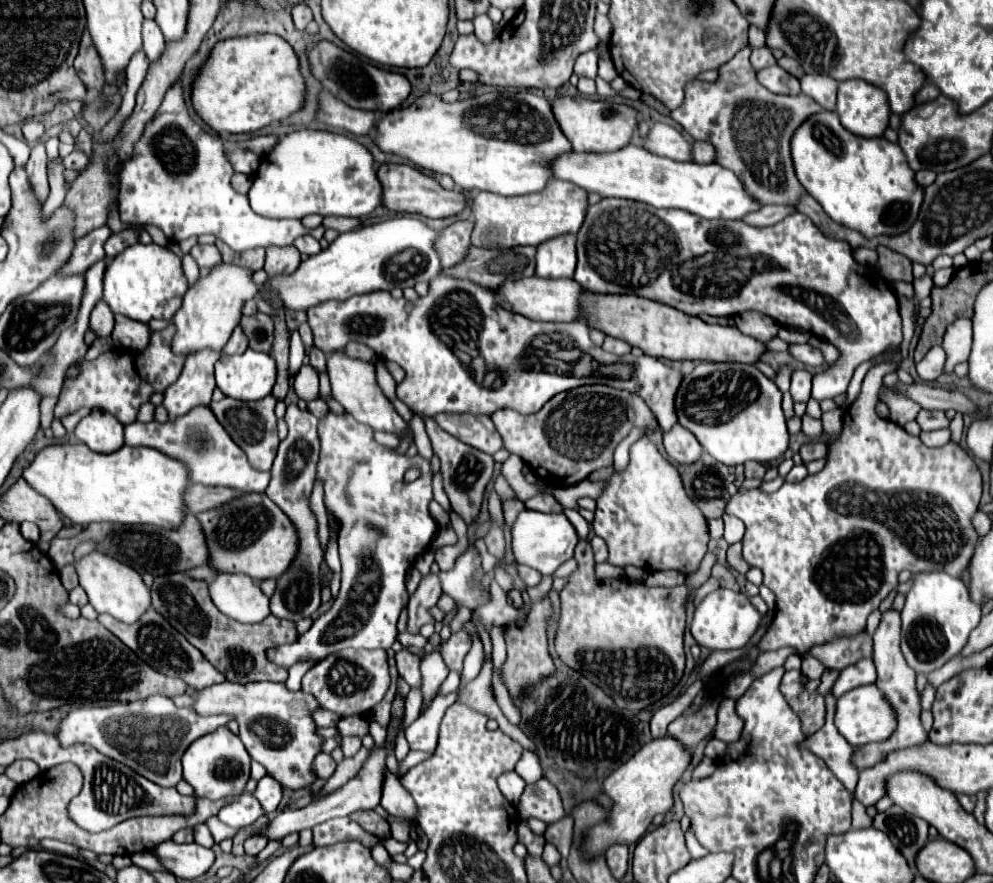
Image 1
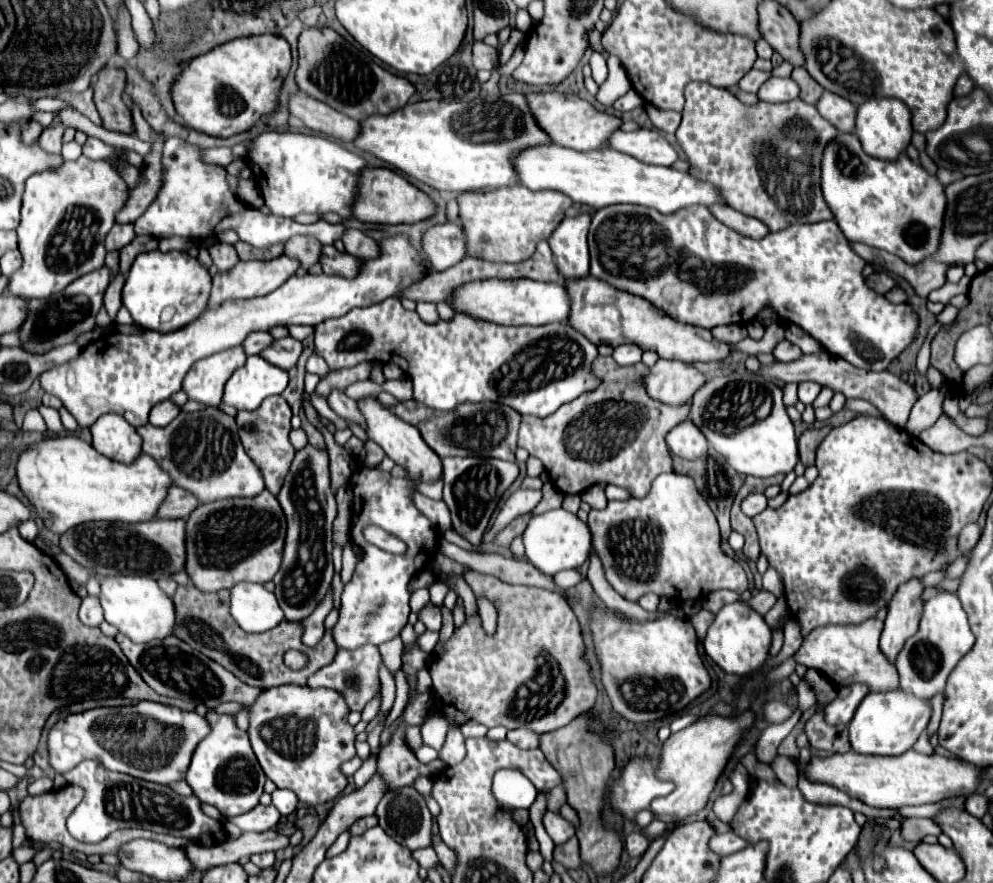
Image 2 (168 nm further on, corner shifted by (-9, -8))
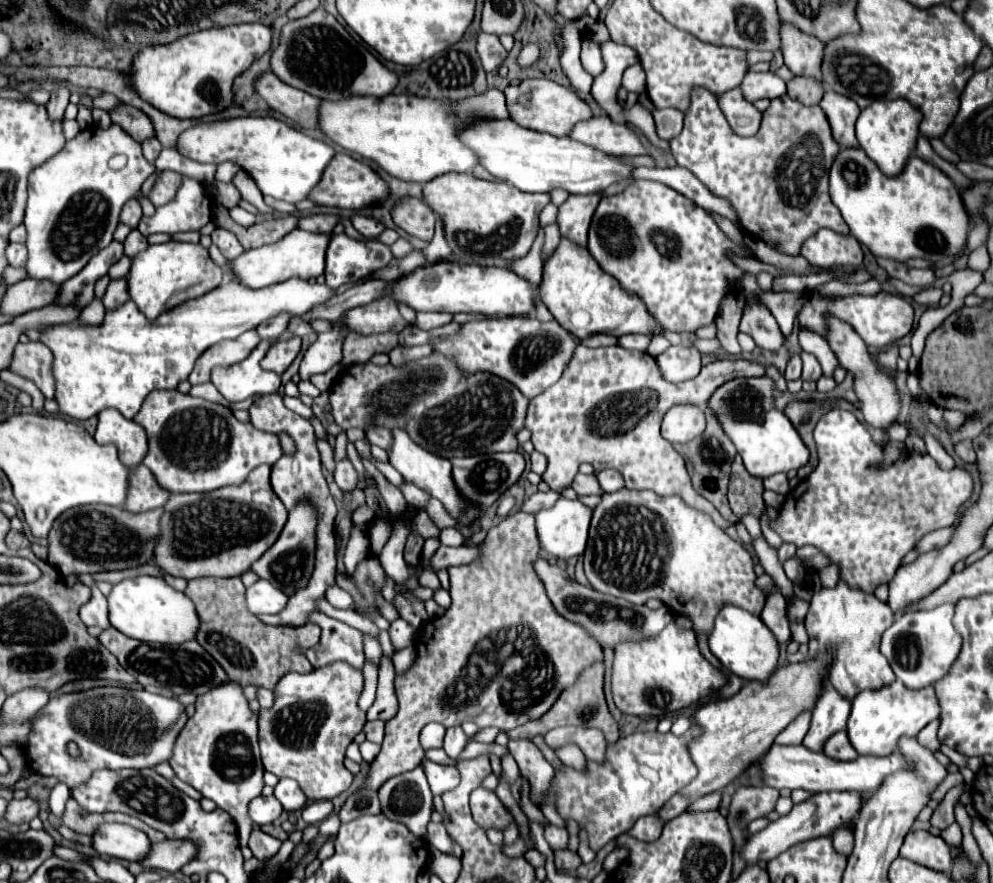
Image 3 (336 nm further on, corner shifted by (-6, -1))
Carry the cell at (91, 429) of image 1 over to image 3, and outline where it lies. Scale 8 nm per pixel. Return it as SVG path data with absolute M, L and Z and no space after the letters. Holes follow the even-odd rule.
M105 409L99 413L95 441L101 445L113 443L119 449L119 457L127 467L137 467L147 453L145 429L135 421L121 417L117 409Z

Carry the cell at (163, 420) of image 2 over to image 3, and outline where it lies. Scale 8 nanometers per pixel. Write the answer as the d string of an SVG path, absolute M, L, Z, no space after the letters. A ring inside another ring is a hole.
M201 383L201 385L192 386L189 395L201 397L201 399L207 399L207 401L215 401L215 403L221 403L221 405L230 408L229 401L213 387L213 383Z

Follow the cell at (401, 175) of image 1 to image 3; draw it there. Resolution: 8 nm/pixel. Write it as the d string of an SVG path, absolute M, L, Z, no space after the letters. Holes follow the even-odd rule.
M335 155L331 165L327 165L319 185L313 187L313 193L309 193L309 201L317 203L317 205L327 205L327 207L343 207L343 209L363 209L369 207L373 203L379 203L381 199L385 199L389 195L389 189L385 185L385 181L365 163L355 161L349 155Z

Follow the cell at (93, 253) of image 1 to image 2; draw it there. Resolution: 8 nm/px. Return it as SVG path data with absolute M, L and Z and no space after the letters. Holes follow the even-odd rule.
M114 224L114 228L108 232L106 242L104 242L104 244L106 244L106 250L110 252L110 250L120 250L120 248L124 248L134 236L136 236L136 234L134 234L132 224L124 224L124 226Z

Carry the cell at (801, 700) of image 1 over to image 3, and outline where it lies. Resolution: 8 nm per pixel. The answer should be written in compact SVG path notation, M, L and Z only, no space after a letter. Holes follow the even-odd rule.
M839 731L839 733L835 733L833 737L829 737L823 751L827 753L827 757L833 757L833 759L837 759L837 761L853 761L853 757L859 755L859 753L853 749L853 745L849 743L845 731Z

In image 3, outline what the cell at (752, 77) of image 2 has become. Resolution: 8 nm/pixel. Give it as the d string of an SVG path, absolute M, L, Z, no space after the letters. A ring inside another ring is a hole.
M731 89L719 97L719 107L737 135L755 135L761 125L761 111L745 101L741 89Z

